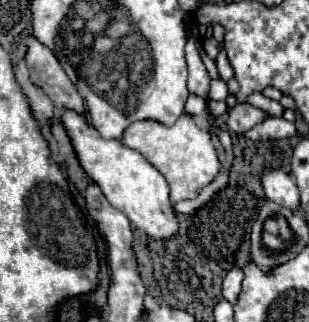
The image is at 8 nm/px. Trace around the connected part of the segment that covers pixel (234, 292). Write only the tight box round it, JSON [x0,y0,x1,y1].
[223,268,243,304]

